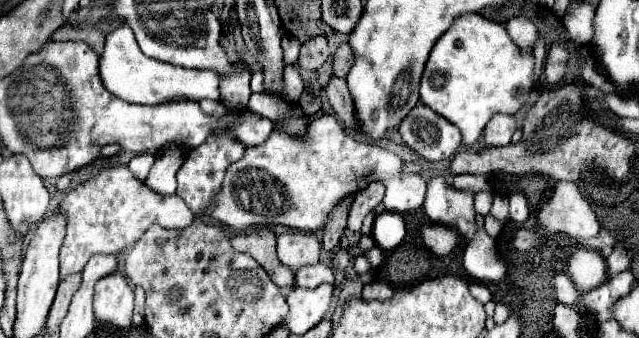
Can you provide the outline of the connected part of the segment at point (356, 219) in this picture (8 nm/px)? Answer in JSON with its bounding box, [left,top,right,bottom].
[347,184,383,232]

